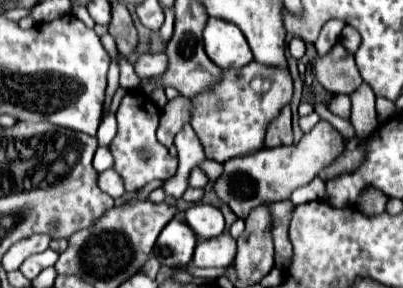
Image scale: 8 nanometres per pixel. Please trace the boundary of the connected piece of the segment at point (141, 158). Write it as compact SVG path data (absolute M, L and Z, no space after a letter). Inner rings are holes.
M127 92L117 110L119 132L111 142L111 154L115 158L113 170L123 178L125 190L135 192L153 180L167 180L177 172L177 158L173 158L163 144L157 142L155 130L159 124L159 110L143 92Z

